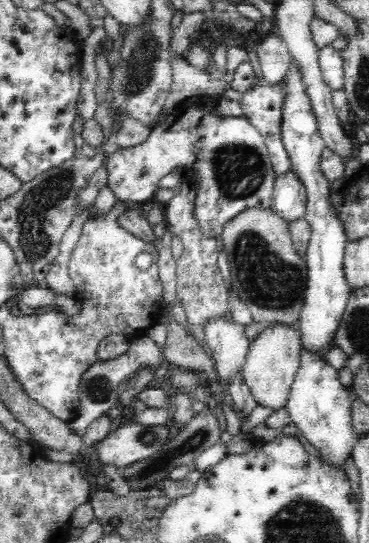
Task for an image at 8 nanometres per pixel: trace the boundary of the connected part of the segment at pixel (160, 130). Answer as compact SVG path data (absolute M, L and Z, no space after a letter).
M211 95L194 96L182 102L170 115L151 126L148 139L140 145L131 148L120 148L107 156L105 168L107 171L107 186L114 192L117 200L138 204L150 200L158 188L159 179L181 167L186 171L186 178L195 188L193 215L204 238L214 240L217 245L217 261L224 278L231 279L228 271L228 258L224 252L222 231L228 221L239 216L245 210L271 208L273 189L277 175L274 173L271 157L260 132L248 121L246 116L232 117L216 114L218 98Z

